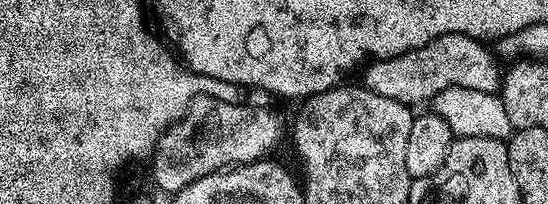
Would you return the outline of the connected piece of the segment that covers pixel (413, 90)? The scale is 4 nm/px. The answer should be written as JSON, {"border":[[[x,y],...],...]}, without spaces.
{"border":[[[464,34],[437,36],[421,48],[413,48],[392,58],[372,61],[362,71],[364,74],[361,82],[367,89],[377,92],[377,96],[389,96],[389,100],[397,100],[412,108],[418,107],[418,102],[430,103],[445,88],[454,86],[499,94],[505,74],[502,69],[499,71],[500,59],[483,46],[486,45],[480,39]]]}

